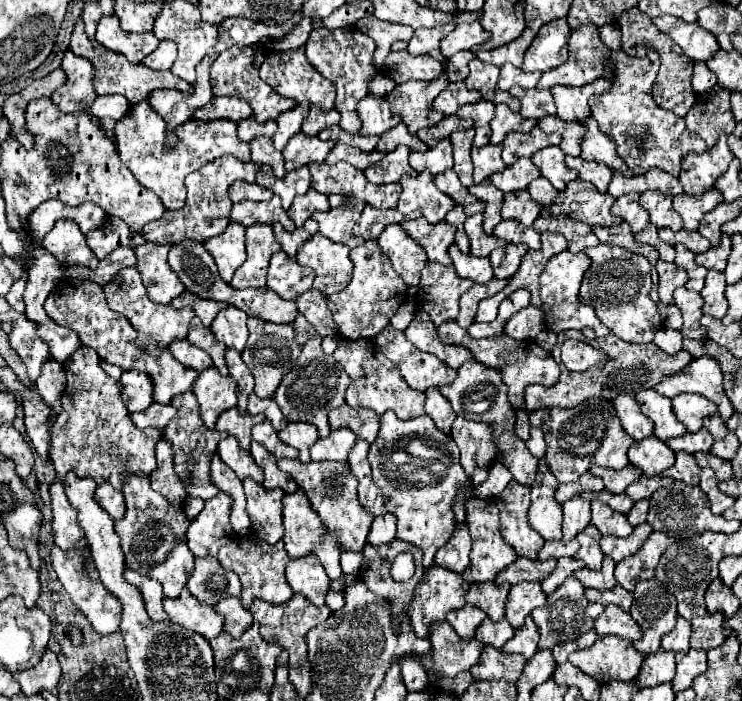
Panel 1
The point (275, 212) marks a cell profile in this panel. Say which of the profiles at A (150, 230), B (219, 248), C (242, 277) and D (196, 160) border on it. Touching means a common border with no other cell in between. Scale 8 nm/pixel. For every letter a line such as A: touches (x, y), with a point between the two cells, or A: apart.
A: touches (230, 211)
B: touches (238, 223)
C: touches (258, 222)
D: apart

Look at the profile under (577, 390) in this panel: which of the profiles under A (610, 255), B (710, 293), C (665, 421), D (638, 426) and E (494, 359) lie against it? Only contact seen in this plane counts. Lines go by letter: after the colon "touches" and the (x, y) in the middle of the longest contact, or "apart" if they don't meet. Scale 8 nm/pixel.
A: touches (619, 337)
B: apart
C: touches (644, 389)
D: touches (623, 393)
E: touches (549, 384)

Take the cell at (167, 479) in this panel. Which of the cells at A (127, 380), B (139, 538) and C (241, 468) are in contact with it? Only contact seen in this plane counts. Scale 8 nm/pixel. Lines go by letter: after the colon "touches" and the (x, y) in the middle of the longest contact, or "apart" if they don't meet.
A: apart
B: touches (162, 493)
C: apart

